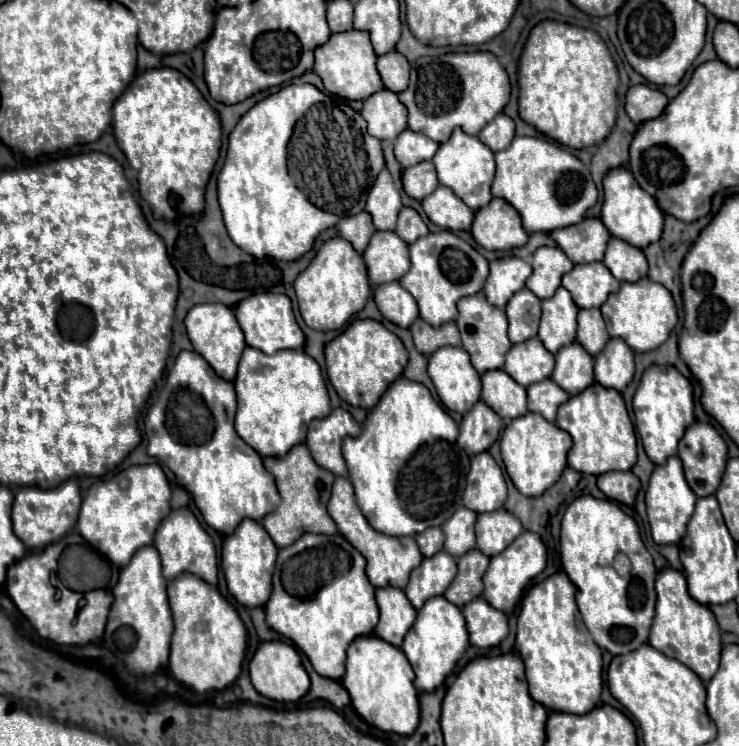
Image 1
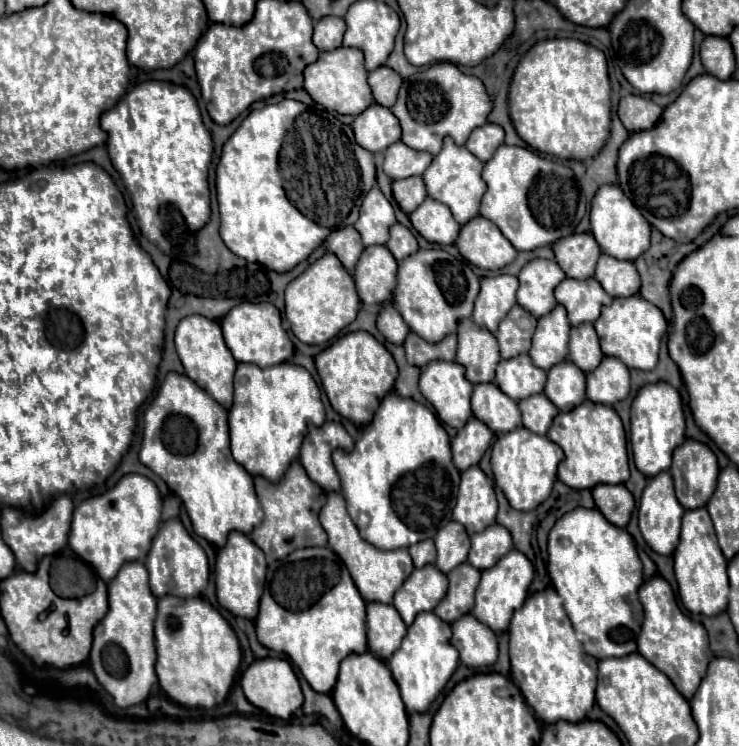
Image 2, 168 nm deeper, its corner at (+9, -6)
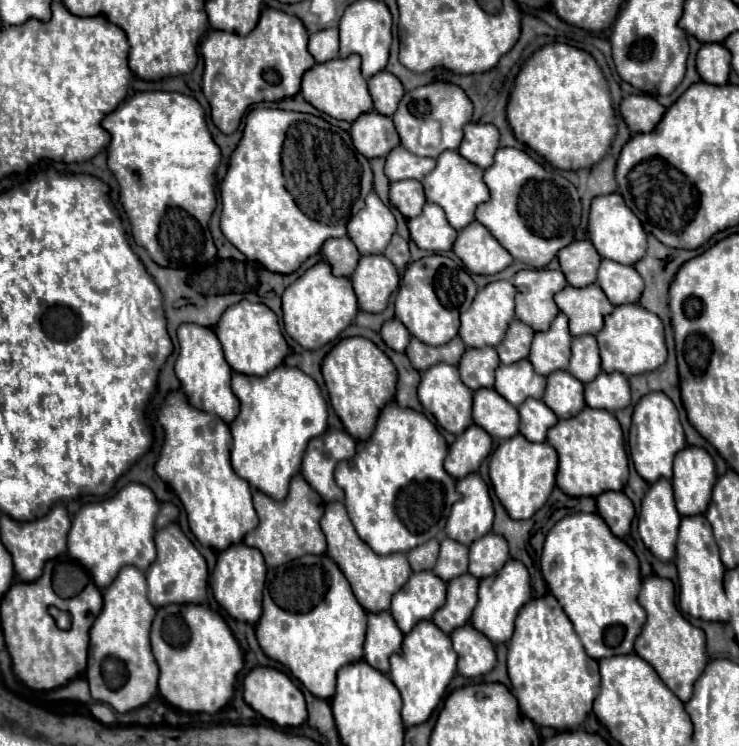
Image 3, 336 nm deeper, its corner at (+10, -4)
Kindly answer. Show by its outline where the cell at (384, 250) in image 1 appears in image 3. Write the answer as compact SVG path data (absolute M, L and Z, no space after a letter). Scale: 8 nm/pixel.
M368 254L360 258L350 280L358 296L358 306L366 312L382 312L400 278L396 266L384 254Z

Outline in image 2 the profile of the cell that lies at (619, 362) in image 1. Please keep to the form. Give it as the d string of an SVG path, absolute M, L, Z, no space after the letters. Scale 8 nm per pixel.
M605 356L601 364L587 374L587 398L611 406L629 396L629 370L619 358Z

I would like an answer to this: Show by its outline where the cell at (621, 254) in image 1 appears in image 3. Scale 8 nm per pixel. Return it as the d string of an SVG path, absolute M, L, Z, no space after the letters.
M606 258L600 262L600 272L596 282L600 284L600 288L614 306L638 302L644 290L644 280L634 270L634 266L626 266Z

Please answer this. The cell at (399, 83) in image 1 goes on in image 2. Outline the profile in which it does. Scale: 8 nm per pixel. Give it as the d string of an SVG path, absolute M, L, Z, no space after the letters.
M381 66L373 72L369 72L369 86L373 90L375 102L385 108L391 108L393 102L397 100L399 88L401 88L401 76L395 70Z

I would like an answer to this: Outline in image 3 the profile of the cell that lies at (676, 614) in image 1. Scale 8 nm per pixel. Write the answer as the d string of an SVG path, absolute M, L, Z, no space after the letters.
M650 576L644 580L640 596L640 606L646 610L648 618L634 642L634 652L654 666L662 682L682 700L688 702L692 696L692 686L706 666L706 636L700 628L692 626L674 604L674 584L660 576Z

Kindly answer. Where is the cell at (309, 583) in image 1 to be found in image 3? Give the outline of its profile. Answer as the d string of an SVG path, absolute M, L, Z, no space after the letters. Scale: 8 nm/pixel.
M306 554L288 564L268 570L262 616L256 624L260 648L272 660L284 664L314 696L330 700L336 692L336 672L350 662L362 660L366 636L366 610L358 604L346 576L326 554Z

